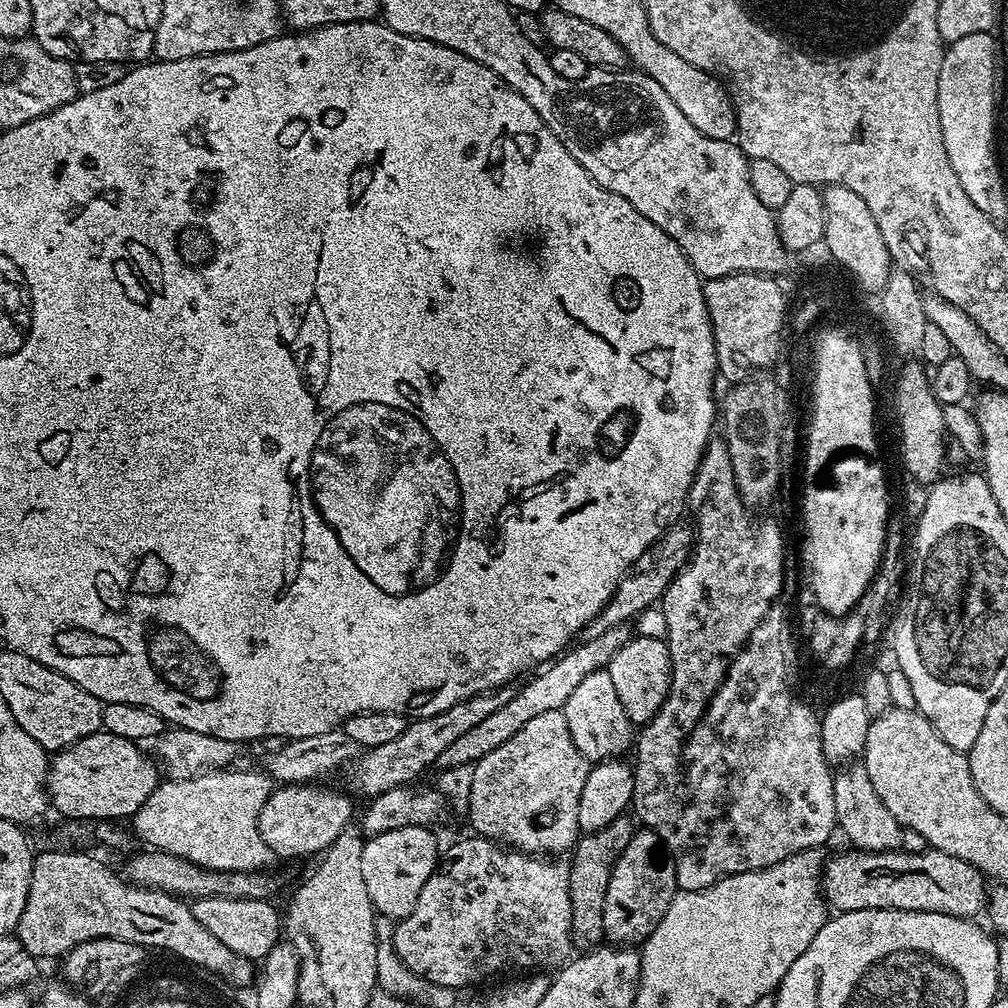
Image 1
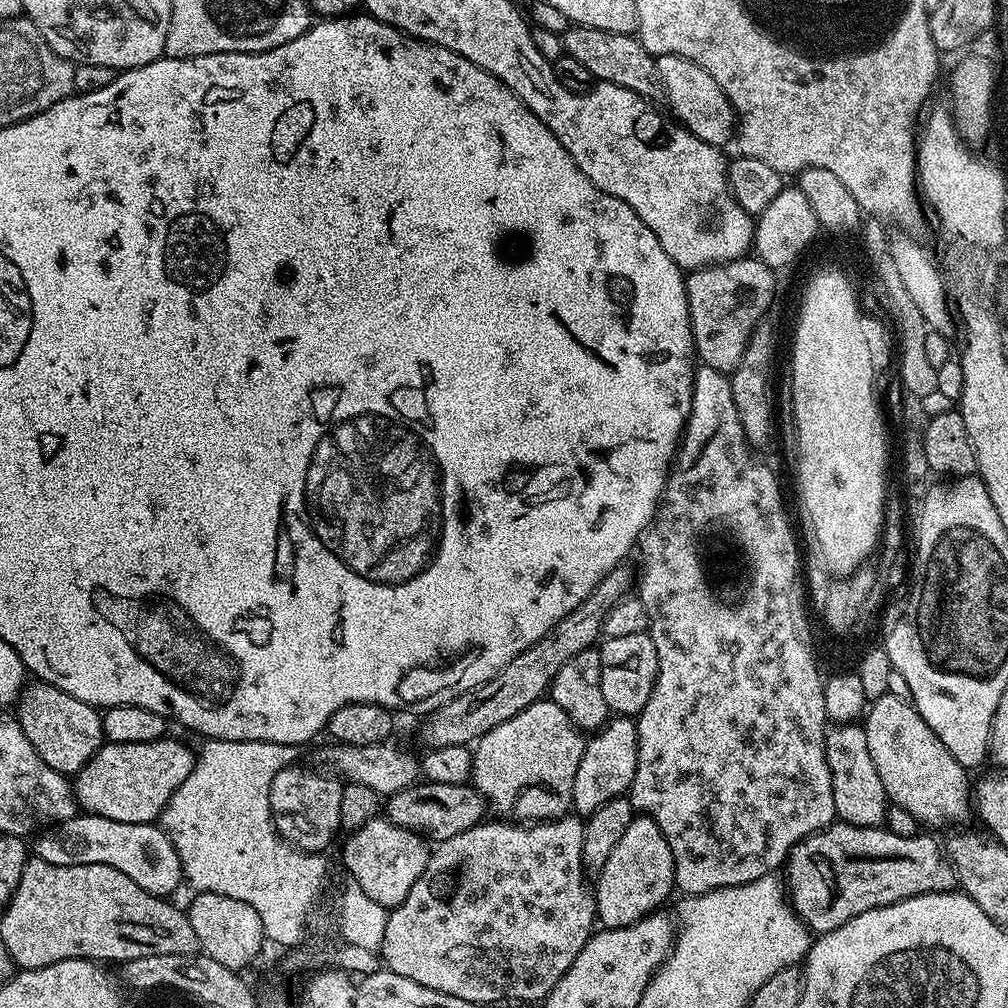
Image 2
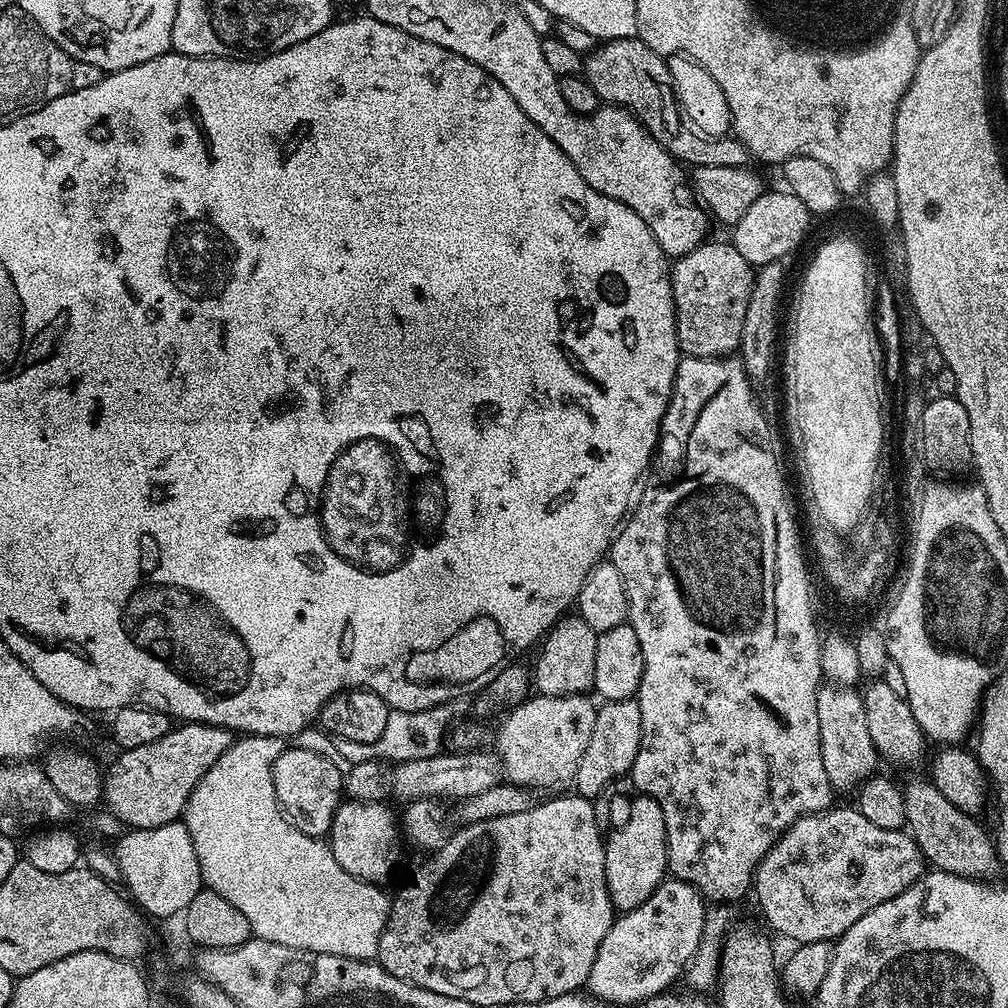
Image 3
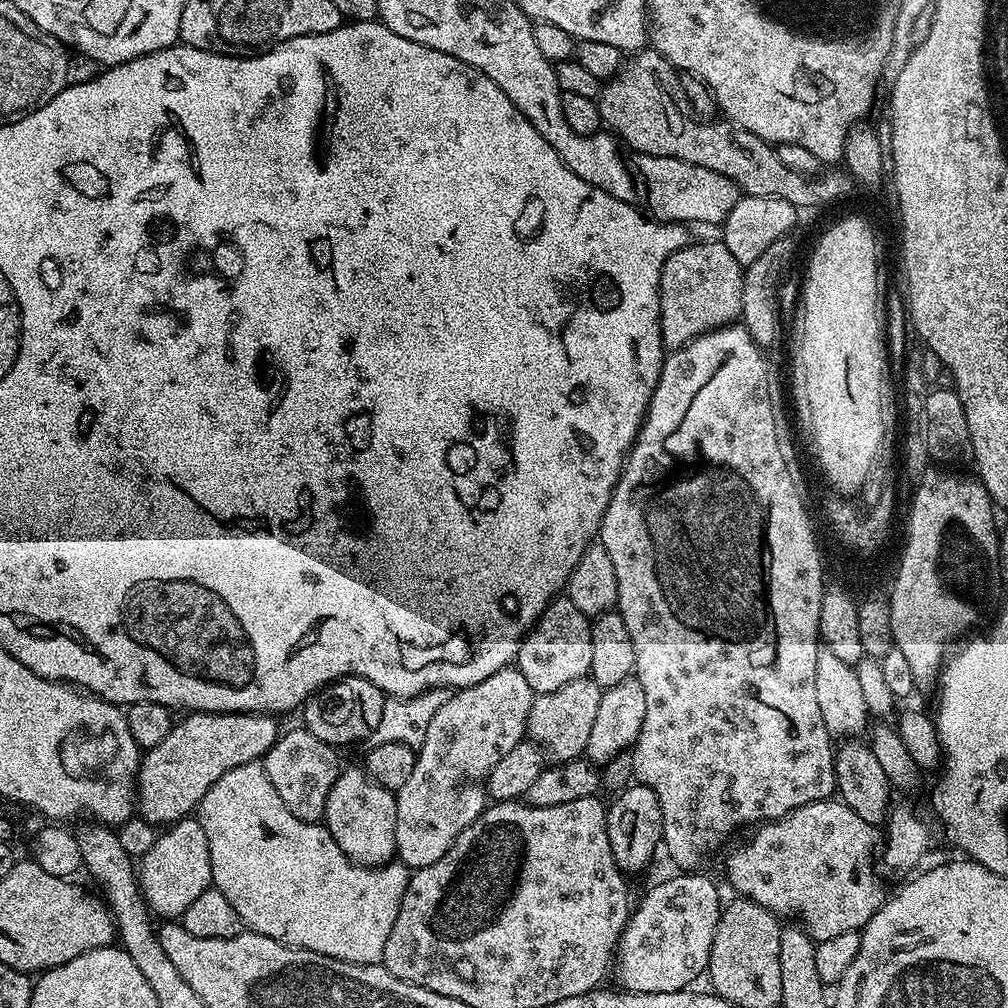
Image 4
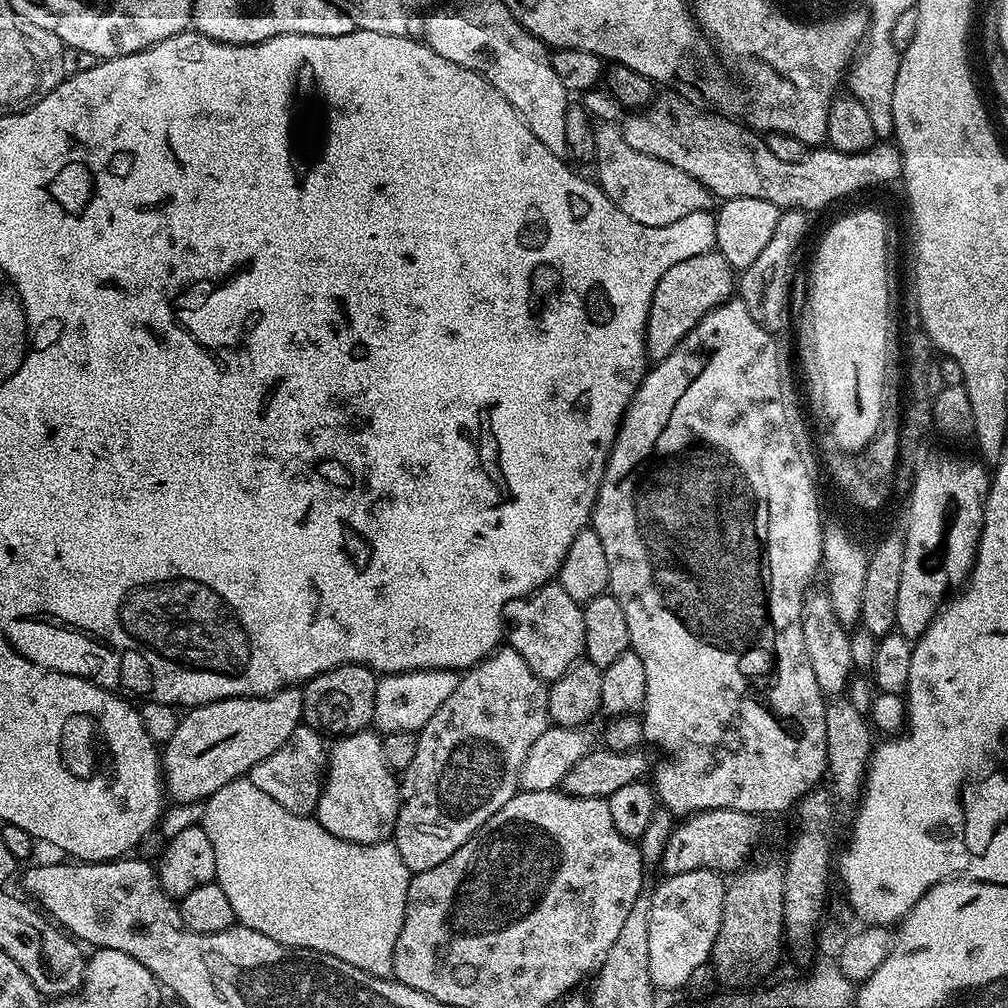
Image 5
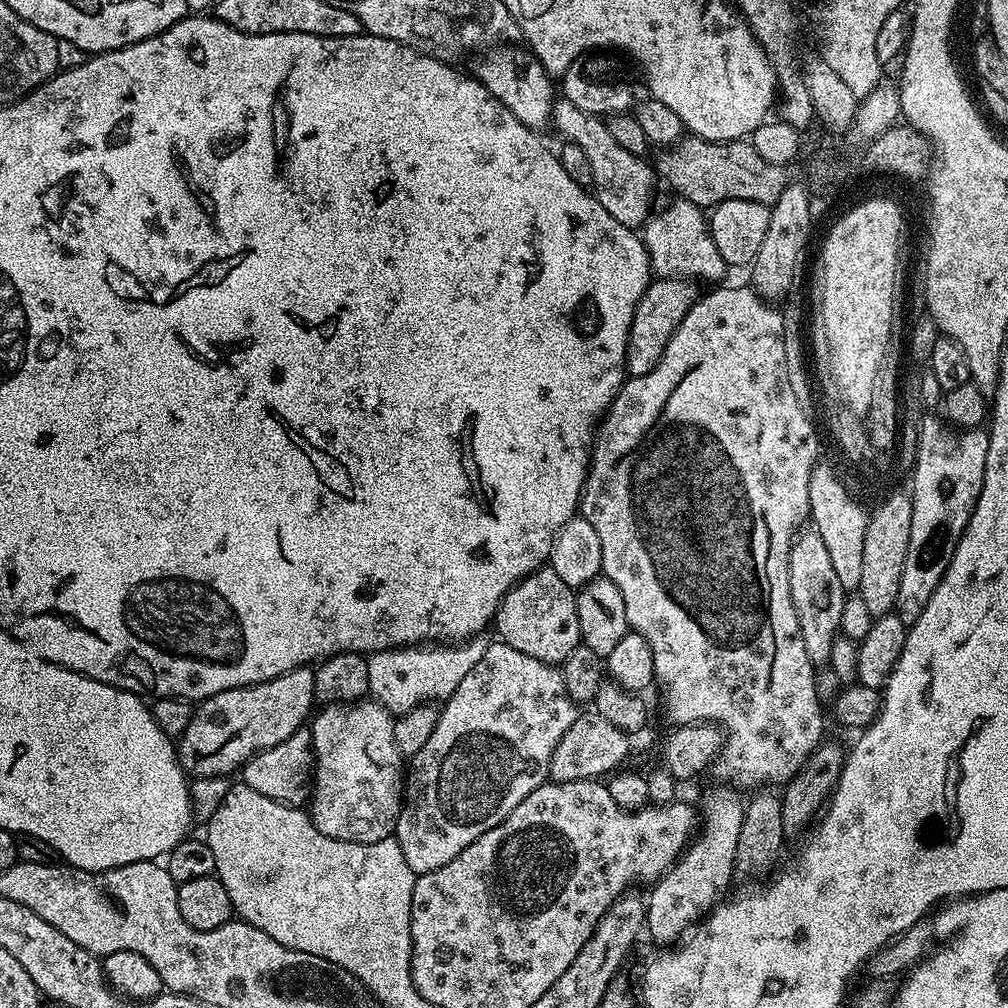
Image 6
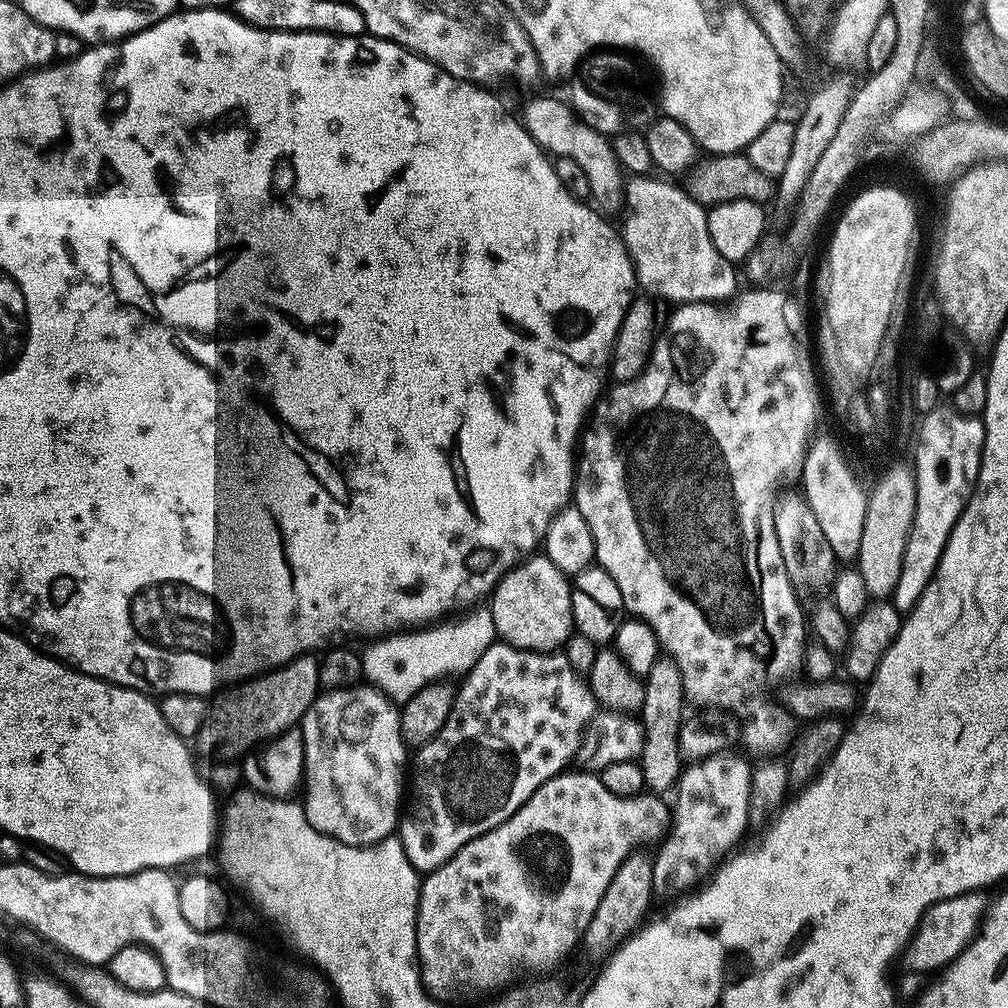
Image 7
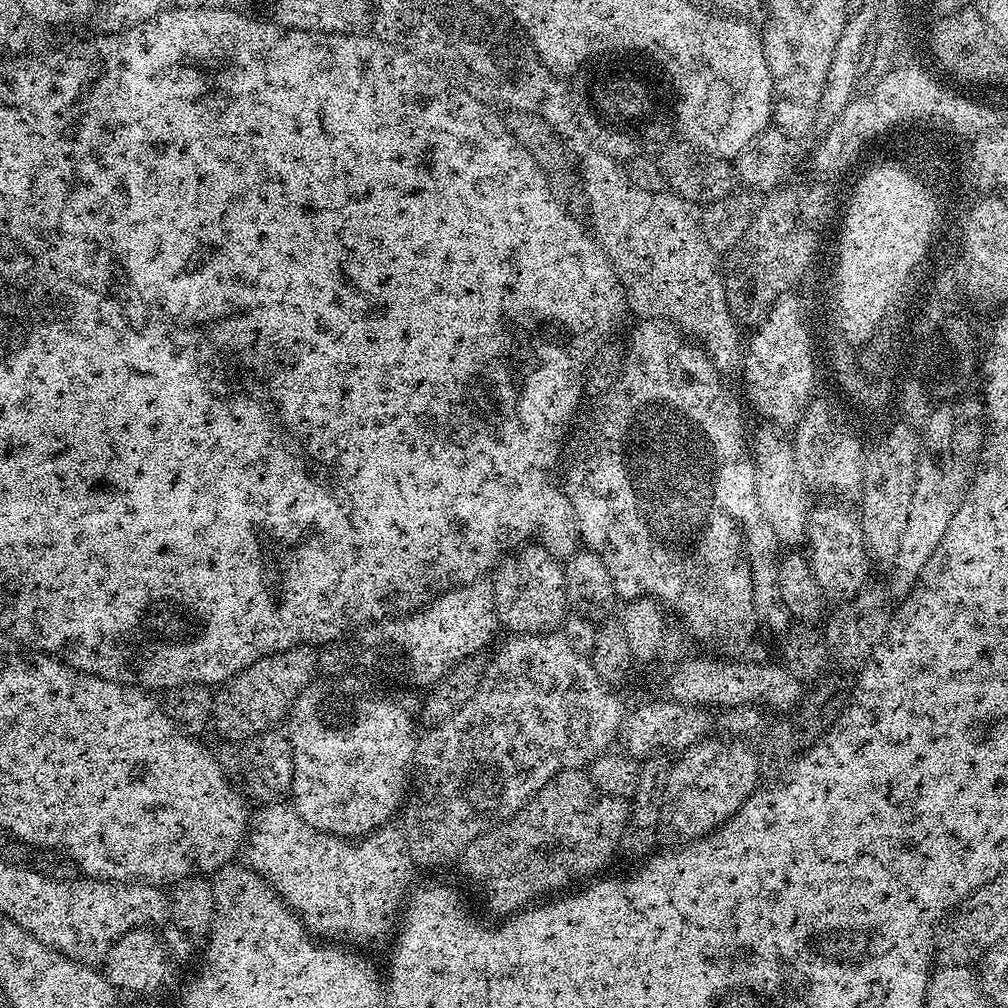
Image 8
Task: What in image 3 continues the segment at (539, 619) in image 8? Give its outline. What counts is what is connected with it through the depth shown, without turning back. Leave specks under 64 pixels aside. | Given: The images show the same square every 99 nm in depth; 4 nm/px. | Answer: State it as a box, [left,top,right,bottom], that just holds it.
[530,619,598,696]

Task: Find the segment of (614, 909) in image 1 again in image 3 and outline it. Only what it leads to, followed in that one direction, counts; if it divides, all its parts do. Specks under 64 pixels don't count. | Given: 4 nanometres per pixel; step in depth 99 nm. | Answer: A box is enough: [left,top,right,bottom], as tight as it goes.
[604,794,668,914]

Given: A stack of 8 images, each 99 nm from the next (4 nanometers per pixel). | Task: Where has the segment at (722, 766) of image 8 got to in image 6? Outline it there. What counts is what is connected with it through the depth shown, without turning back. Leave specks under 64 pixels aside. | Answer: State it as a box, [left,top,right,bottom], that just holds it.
[646,787,745,946]

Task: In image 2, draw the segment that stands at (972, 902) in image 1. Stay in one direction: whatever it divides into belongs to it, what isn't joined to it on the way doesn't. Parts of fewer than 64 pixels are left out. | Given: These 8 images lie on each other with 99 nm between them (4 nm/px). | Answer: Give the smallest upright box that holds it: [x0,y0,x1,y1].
[786,822,957,934]

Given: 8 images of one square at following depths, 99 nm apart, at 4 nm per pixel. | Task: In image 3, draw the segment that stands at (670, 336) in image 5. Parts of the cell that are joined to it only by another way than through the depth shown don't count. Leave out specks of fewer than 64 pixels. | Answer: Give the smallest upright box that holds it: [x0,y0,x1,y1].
[671,242,754,358]

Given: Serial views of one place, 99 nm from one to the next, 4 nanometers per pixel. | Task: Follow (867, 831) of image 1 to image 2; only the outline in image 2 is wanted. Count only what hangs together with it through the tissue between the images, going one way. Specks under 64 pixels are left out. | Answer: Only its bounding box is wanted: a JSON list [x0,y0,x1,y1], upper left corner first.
[824,723,890,828]

